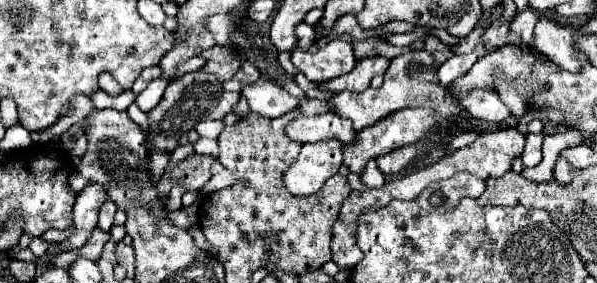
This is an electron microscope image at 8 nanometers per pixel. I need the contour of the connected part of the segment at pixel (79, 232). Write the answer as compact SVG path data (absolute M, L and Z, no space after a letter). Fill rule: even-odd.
M89 182L85 190L77 196L77 202L73 208L73 236L61 244L49 244L49 254L55 256L59 254L59 250L83 246L83 242L97 226L97 214L105 200L107 200L107 192L103 190L103 186Z

